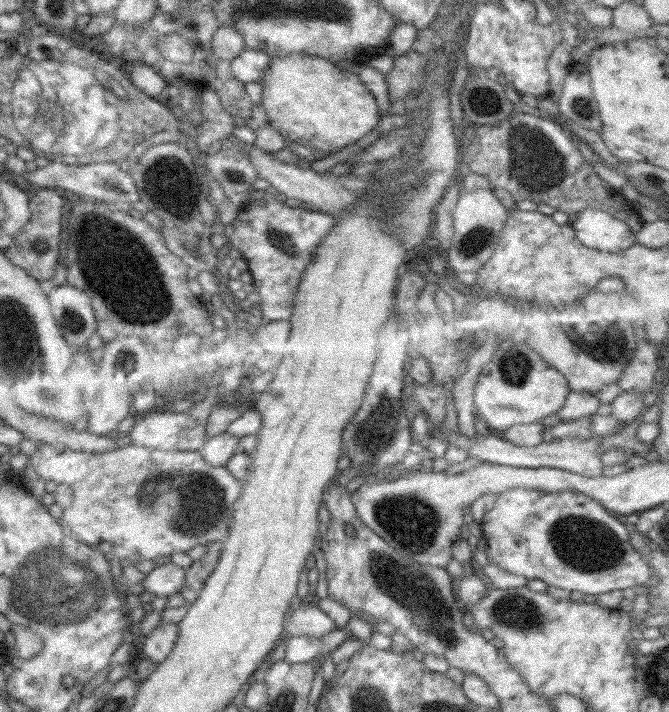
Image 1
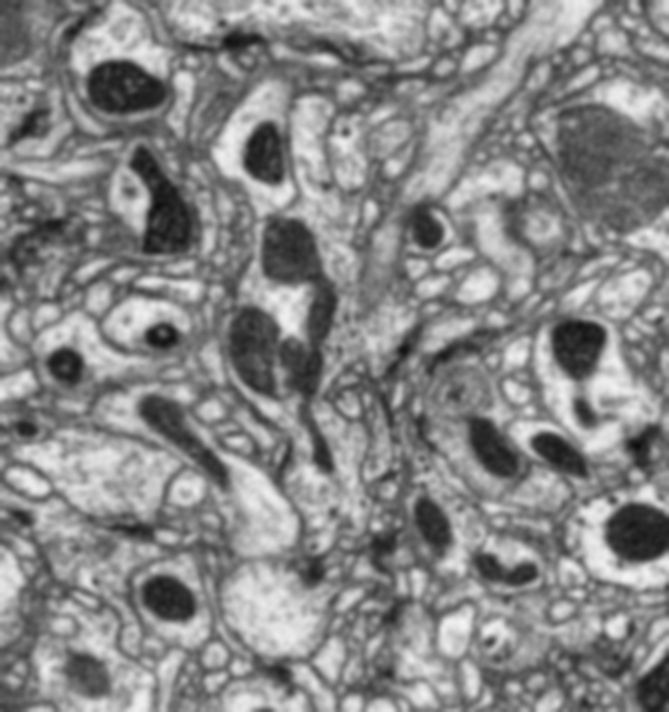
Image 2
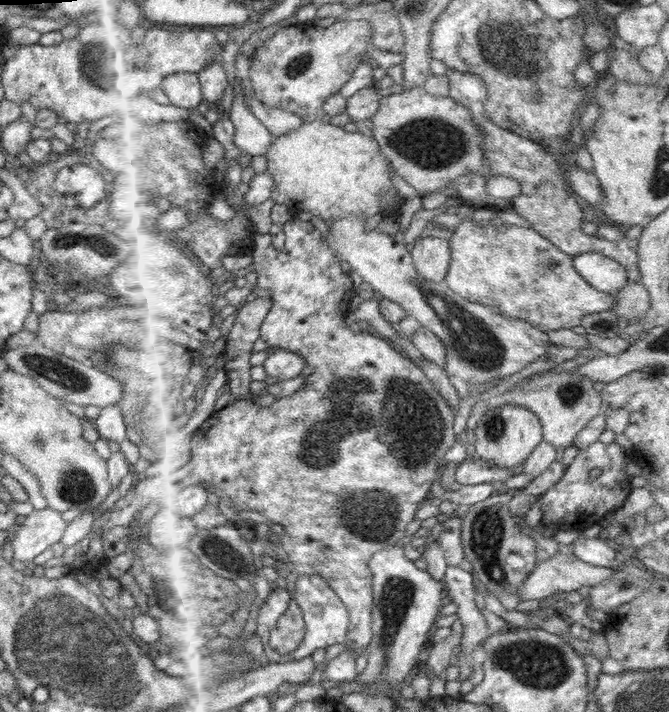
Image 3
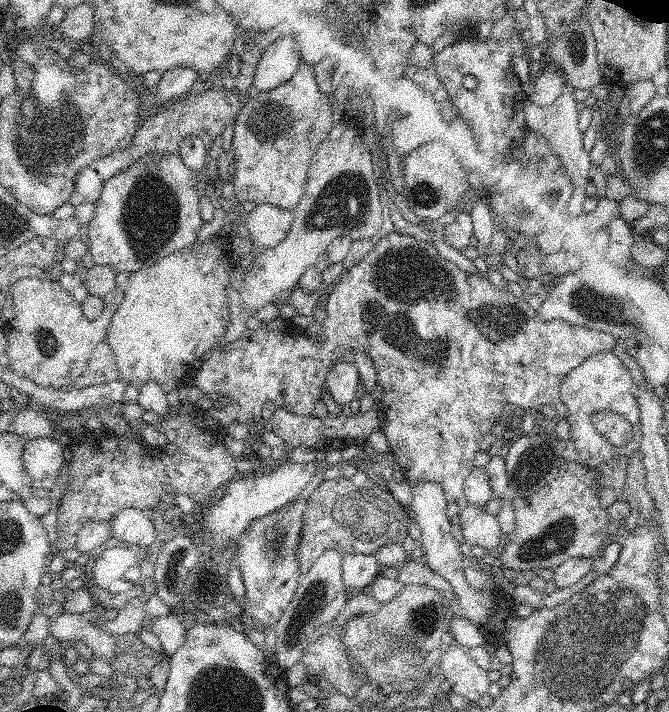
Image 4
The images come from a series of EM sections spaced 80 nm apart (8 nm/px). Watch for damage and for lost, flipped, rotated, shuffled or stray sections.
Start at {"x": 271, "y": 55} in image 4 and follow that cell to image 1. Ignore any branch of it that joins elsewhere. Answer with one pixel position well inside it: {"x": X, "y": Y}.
{"x": 595, "y": 229}

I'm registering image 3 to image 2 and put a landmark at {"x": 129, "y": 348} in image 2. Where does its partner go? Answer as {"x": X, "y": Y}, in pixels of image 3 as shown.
{"x": 515, "y": 408}

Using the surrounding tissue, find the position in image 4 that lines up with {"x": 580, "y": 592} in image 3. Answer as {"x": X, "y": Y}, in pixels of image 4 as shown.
{"x": 583, "y": 105}

